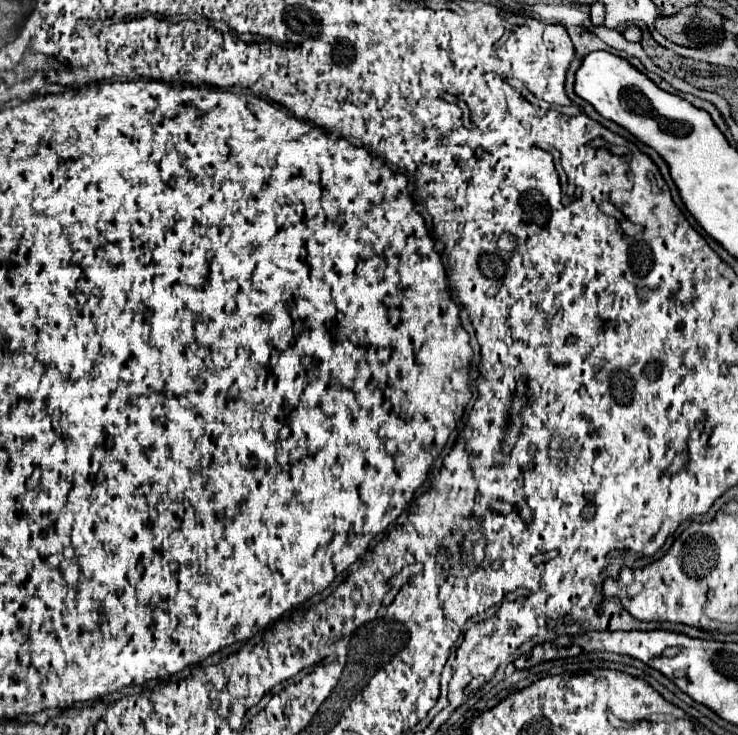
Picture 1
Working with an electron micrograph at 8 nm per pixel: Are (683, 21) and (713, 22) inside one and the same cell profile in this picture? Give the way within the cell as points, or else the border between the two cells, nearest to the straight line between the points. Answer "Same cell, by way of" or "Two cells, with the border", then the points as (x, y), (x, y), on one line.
Same cell, by way of (698, 24)

